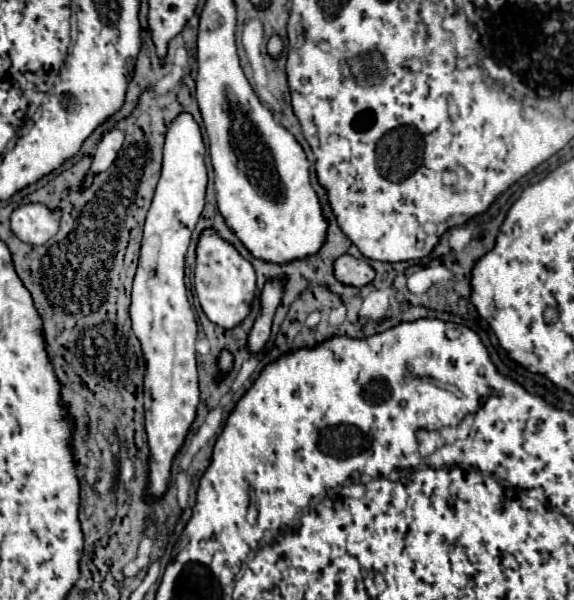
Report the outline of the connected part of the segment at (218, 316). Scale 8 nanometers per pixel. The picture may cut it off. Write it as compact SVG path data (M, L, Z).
M206 230L200 236L196 248L196 272L194 272L194 288L200 300L200 306L210 322L216 326L230 330L242 324L242 320L250 314L250 306L254 302L256 290L256 274L248 260L244 260L236 248L224 242L214 230Z

